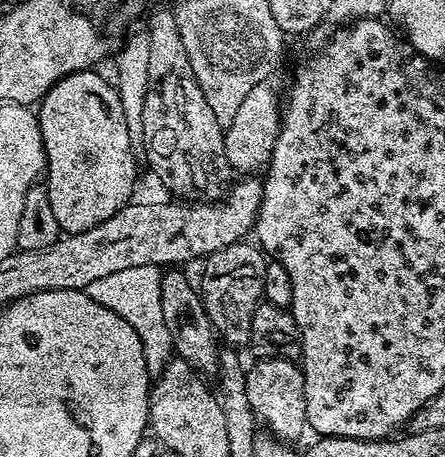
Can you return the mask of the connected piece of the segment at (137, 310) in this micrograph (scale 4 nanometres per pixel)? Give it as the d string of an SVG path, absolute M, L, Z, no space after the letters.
M134 267L121 269L121 273L109 273L109 277L101 277L101 281L93 281L86 289L87 295L97 301L97 305L105 305L105 309L113 309L117 317L129 321L141 337L141 345L145 353L147 374L158 377L165 365L173 358L173 348L169 329L165 329L165 317L161 317L161 281L158 267Z

